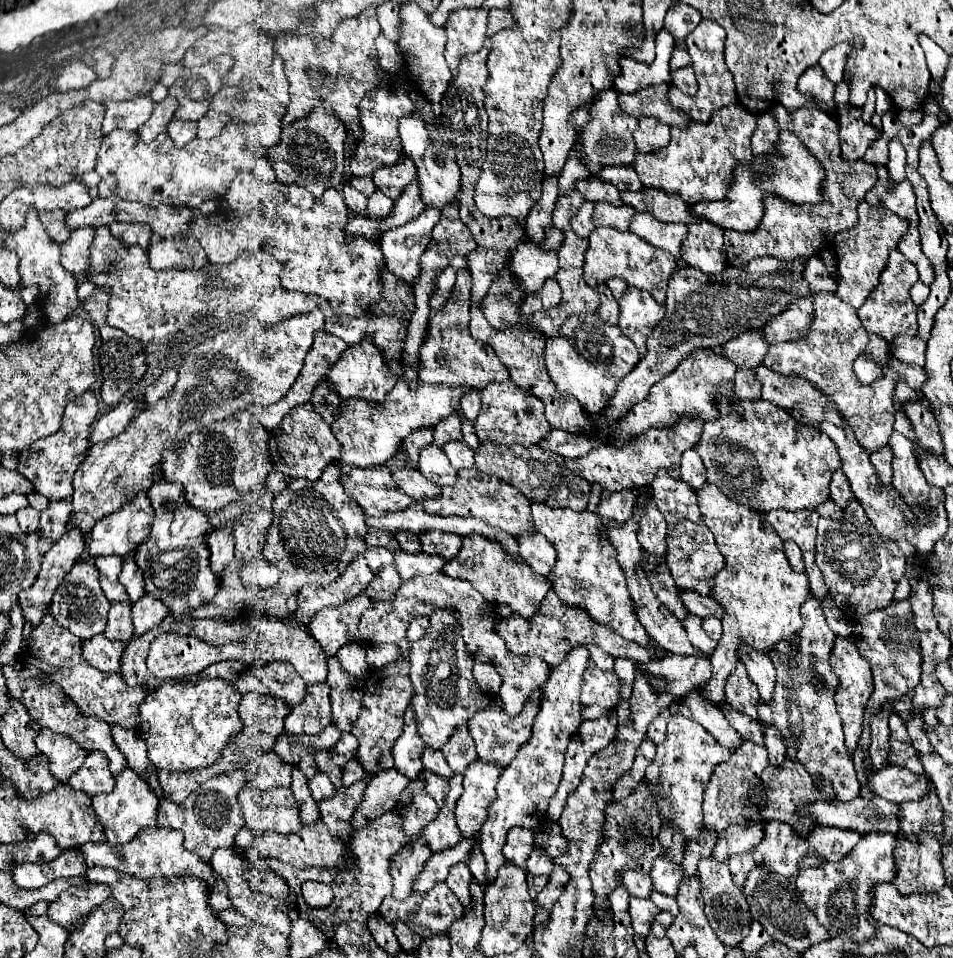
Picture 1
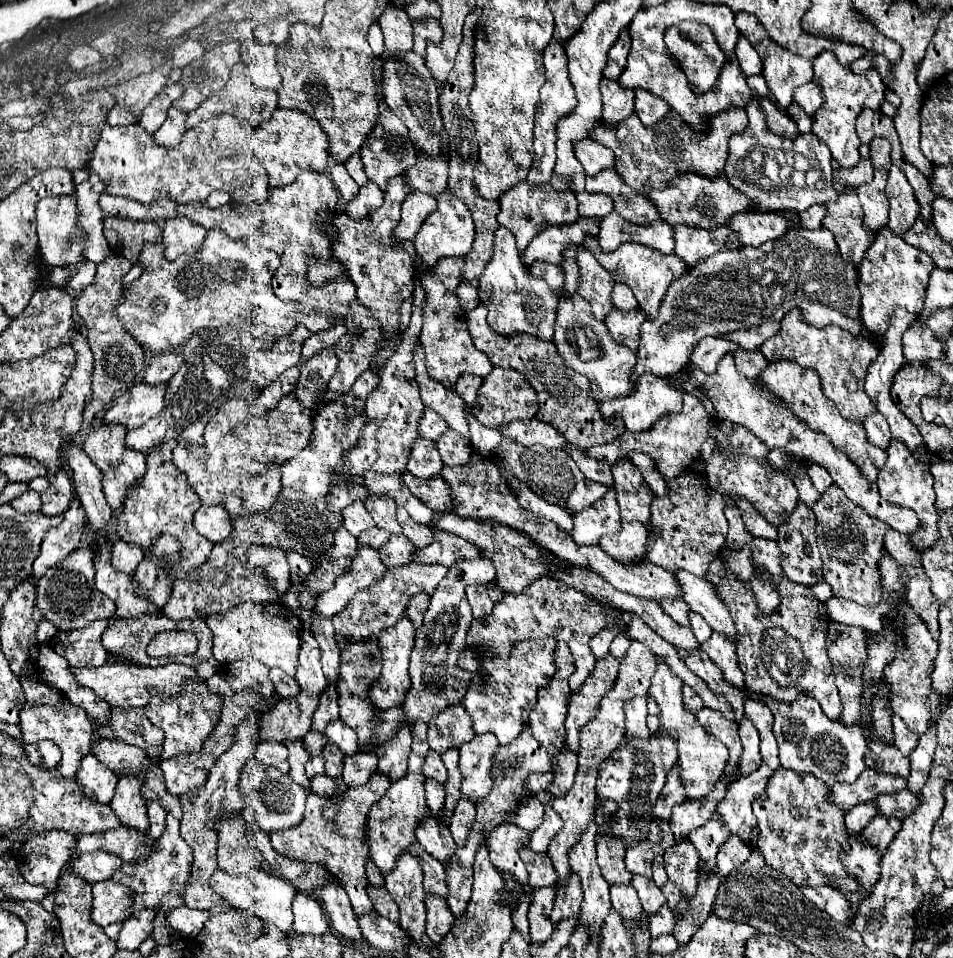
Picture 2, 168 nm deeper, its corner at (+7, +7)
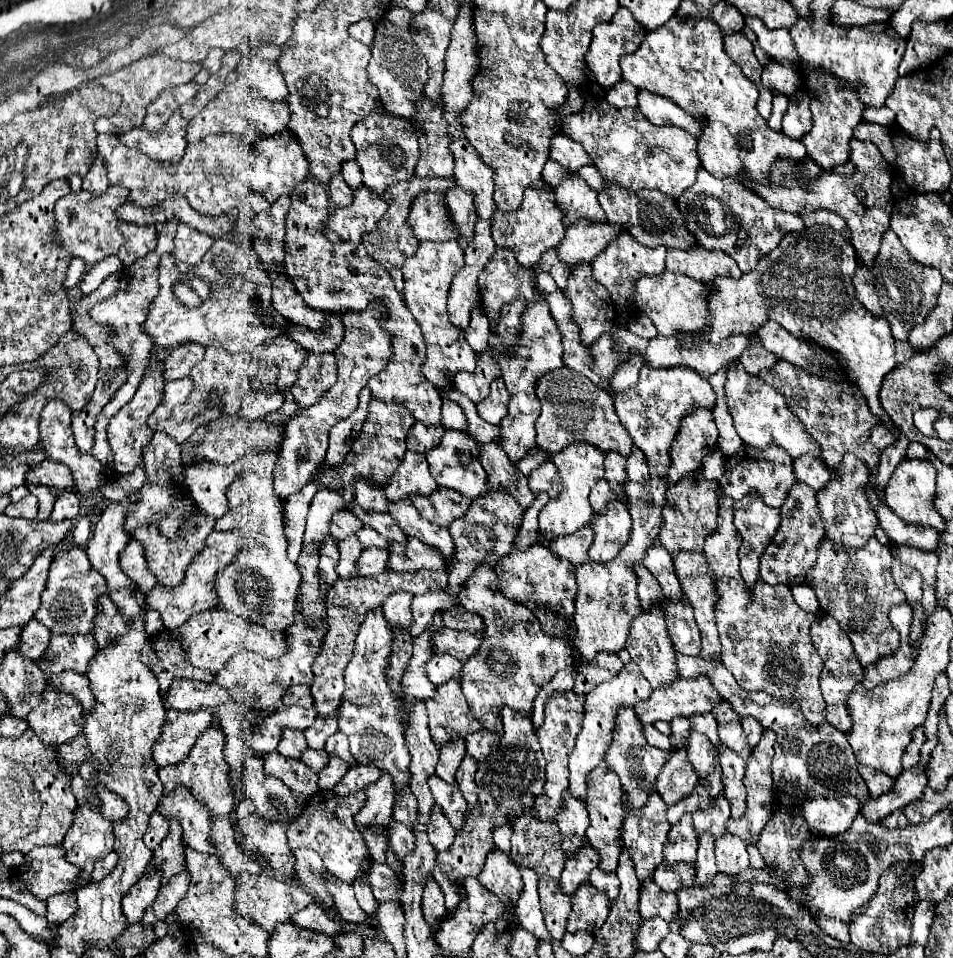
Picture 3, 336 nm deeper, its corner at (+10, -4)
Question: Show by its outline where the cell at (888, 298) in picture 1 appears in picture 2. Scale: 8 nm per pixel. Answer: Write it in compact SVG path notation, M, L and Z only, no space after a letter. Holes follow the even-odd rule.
M884 226L874 244L864 254L860 262L860 292L862 292L862 322L868 332L882 334L888 328L888 318L894 314L896 306L906 308L912 314L920 314L924 310L924 288L928 288L928 276L936 264L932 264L932 256L920 252L920 248L910 246L900 236L896 236L888 226Z

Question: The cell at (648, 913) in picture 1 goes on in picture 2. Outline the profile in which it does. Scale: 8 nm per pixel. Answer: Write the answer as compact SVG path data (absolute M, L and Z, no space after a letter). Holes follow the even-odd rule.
M634 876L632 878L632 886L636 888L640 904L642 904L642 908L644 908L646 914L654 914L660 906L666 904L664 894L660 892L660 888L656 888L654 880L648 880L644 876Z

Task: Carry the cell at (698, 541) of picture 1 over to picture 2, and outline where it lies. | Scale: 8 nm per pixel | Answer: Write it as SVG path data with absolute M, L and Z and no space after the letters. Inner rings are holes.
M694 470L684 472L684 476L676 476L676 480L668 480L668 488L672 488L668 496L652 500L650 528L656 538L646 544L648 560L668 572L688 570L694 576L704 578L708 562L724 546L728 534L728 522L724 518L726 500L708 486L704 476L694 474Z

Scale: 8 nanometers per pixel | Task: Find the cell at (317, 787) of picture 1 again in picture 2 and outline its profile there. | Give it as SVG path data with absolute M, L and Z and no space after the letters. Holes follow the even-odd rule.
M312 756L308 760L308 764L306 764L306 776L308 776L308 780L312 780L318 774L324 774L324 762L326 762L324 756Z

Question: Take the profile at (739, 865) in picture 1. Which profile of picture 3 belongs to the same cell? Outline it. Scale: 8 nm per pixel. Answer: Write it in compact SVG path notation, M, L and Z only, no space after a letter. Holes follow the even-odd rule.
M729 833L715 841L715 857L719 873L731 879L737 879L749 867L747 845Z

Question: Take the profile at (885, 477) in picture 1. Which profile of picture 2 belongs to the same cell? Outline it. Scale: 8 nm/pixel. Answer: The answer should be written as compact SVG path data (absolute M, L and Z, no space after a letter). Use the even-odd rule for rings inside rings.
M874 412L868 420L864 420L864 428L866 428L868 440L872 444L876 444L878 448L888 448L892 438L890 438L890 430L888 430L888 424L886 424L884 416Z

